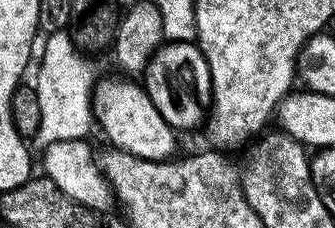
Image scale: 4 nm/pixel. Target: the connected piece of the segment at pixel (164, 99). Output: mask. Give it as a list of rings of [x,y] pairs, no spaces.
[[[163,42],[146,67],[144,86],[160,117],[164,117],[164,121],[168,121],[168,125],[173,127],[175,132],[190,131],[193,127],[198,127],[201,123],[203,126],[207,122],[214,102],[214,90],[208,61],[198,48],[197,42]]]

